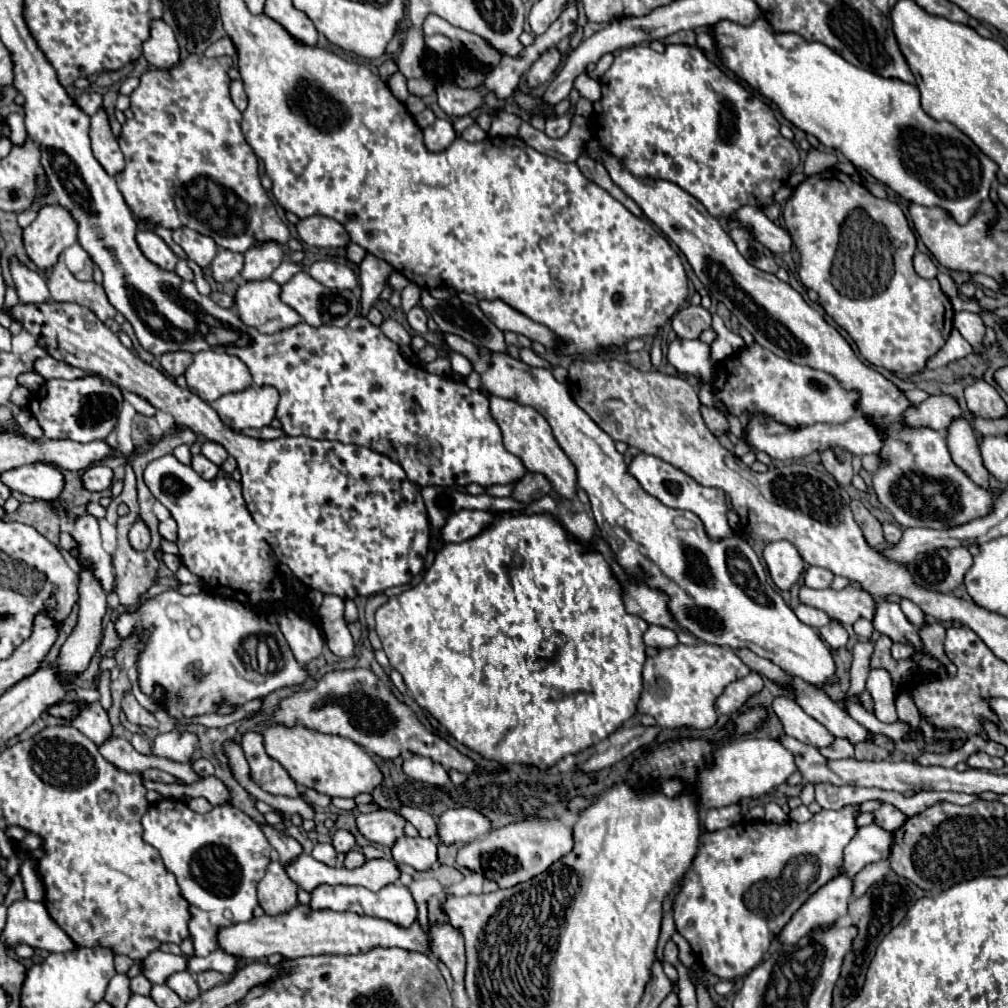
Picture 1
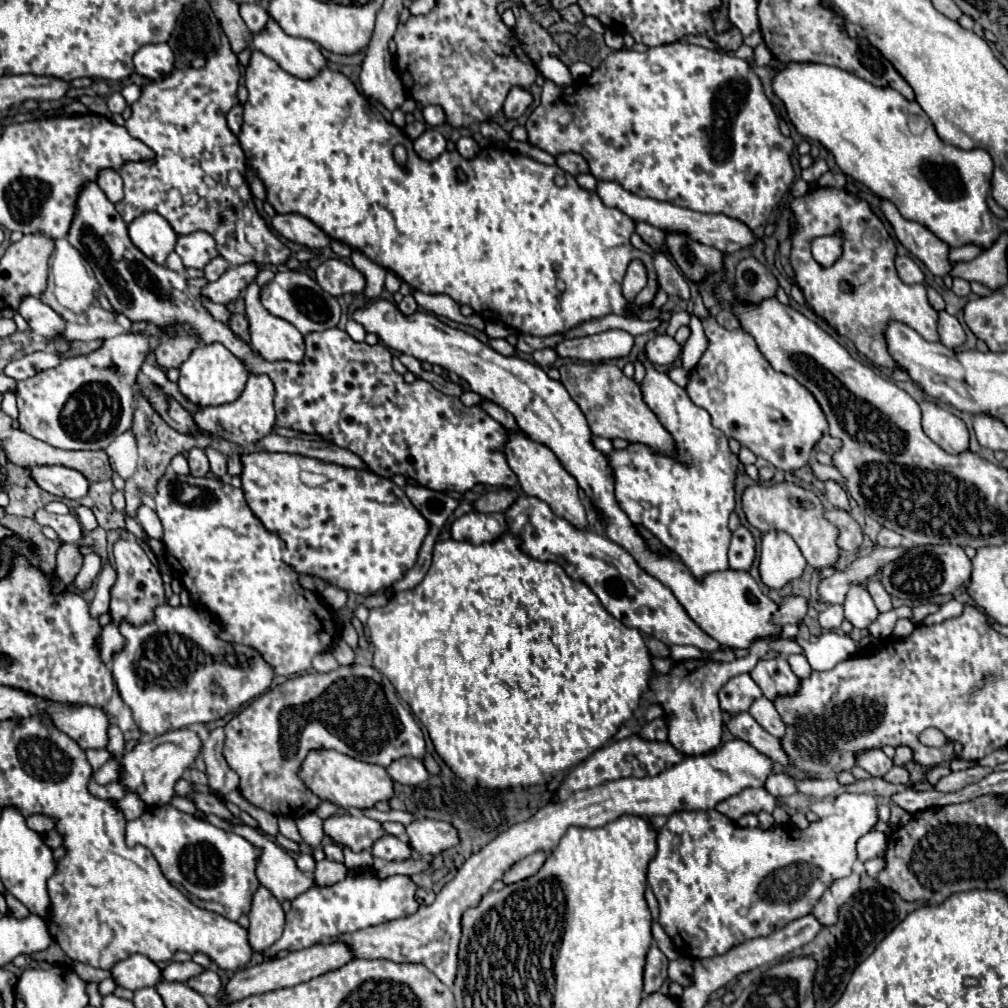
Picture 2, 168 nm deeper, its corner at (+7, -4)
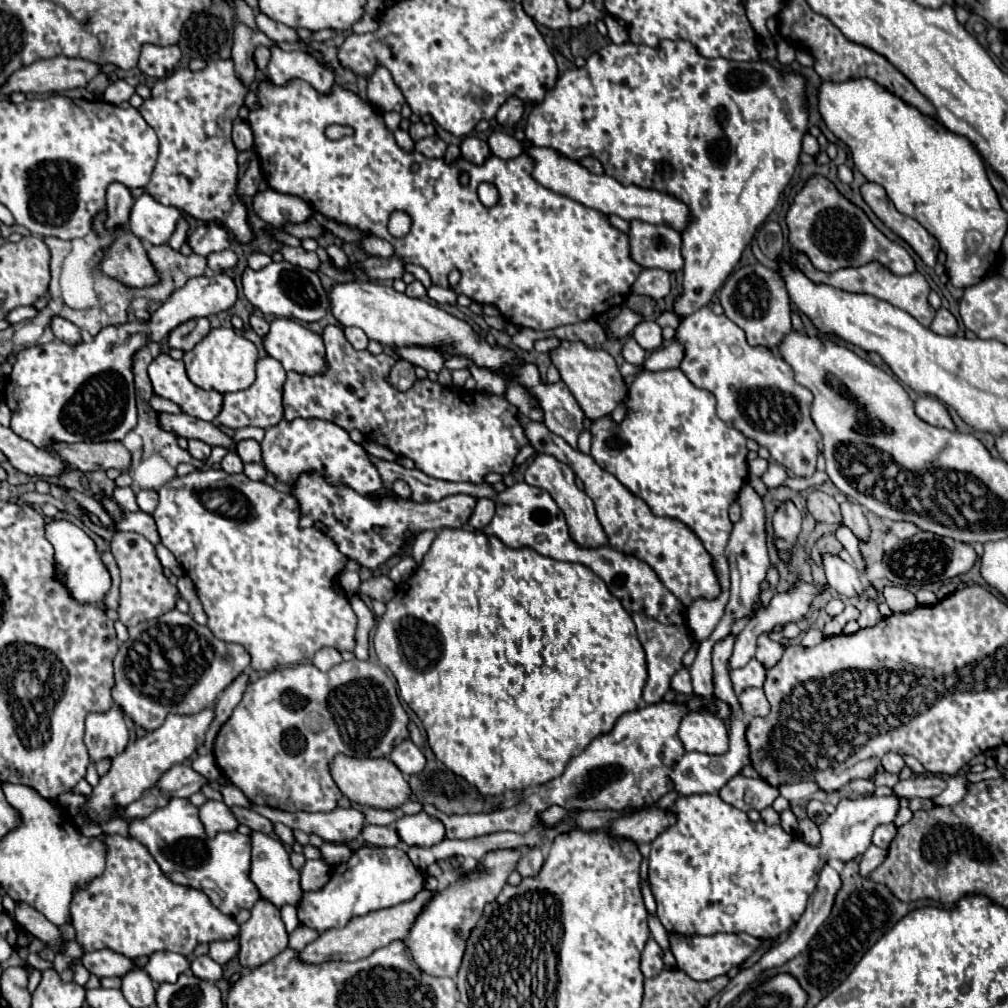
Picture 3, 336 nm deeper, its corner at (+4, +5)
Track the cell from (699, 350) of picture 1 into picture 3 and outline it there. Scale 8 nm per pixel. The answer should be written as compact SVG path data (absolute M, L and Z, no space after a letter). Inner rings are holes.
M641 321L635 329L633 329L633 337L635 341L647 351L653 353L663 345L663 337L661 337L661 327L655 321Z

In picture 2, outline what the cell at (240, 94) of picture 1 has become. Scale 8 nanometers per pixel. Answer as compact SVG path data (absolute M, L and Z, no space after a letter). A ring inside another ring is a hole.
M234 106L230 112L228 112L228 128L238 136L240 134L240 128L242 128L242 106Z

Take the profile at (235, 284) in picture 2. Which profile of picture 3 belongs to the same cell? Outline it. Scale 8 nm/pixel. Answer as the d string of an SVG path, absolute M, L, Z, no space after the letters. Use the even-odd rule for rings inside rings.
M227 273L201 275L173 291L147 321L109 325L89 343L81 341L71 345L55 339L51 343L19 351L3 391L5 403L13 413L11 429L19 437L43 449L47 449L53 441L121 441L125 433L137 425L133 387L135 353L147 343L161 341L181 323L227 311L233 307L235 299L237 287Z

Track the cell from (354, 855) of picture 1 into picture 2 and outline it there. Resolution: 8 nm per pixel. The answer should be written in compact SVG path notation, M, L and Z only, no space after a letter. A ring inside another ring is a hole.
M322 860L322 862L316 862L316 868L314 868L314 884L316 886L332 886L336 882L340 882L344 876L346 876L346 866L344 864L338 864L338 862L332 862L332 860Z

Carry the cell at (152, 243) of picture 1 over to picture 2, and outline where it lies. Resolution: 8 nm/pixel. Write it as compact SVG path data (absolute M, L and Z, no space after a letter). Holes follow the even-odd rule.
M146 212L144 216L132 220L132 224L128 224L128 234L134 246L158 264L166 262L178 240L178 234L168 224L168 220L156 212Z

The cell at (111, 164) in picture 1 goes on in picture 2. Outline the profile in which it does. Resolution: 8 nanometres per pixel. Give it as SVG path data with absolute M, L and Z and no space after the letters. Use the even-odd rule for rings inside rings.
M102 170L100 176L98 176L98 186L112 204L122 200L122 178L120 178L118 172Z

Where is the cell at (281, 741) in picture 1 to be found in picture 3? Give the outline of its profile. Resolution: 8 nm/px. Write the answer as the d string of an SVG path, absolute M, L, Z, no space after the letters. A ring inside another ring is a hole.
M339 753L331 759L329 771L333 775L333 781L341 789L341 793L361 807L377 807L377 809L401 807L411 793L401 771L385 757L369 759L369 757L347 757Z

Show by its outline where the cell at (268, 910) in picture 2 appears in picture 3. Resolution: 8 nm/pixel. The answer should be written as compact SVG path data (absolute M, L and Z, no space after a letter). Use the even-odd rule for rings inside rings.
M259 899L251 909L251 919L241 925L239 945L239 961L247 969L255 969L279 955L287 947L287 931L279 907Z

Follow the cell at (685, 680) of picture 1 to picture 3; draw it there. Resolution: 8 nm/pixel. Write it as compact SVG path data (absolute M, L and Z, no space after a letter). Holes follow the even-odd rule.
M691 713L685 715L679 725L679 739L685 745L685 751L699 753L725 753L729 747L727 727L721 719L715 719L711 713Z

